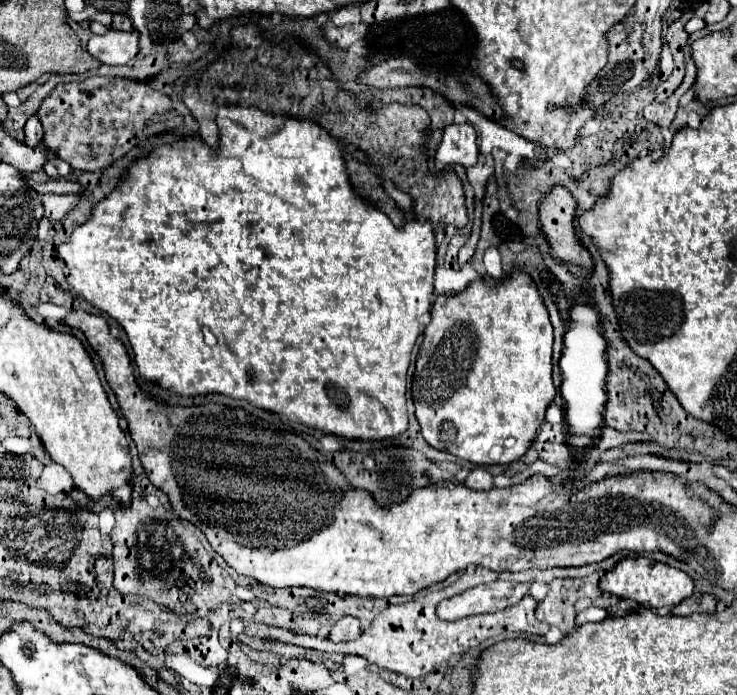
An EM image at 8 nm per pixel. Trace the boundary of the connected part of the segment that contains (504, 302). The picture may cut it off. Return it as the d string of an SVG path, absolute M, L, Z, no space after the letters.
M513 271L513 275L509 279L499 281L497 285L489 287L485 283L485 279L475 279L463 293L453 295L453 297L445 297L439 295L437 301L431 307L431 321L423 331L423 345L419 349L417 355L417 363L415 363L415 375L413 375L413 403L415 403L415 415L417 421L421 425L421 433L425 437L425 441L439 449L439 451L447 451L459 459L471 461L475 465L509 465L513 461L517 461L519 457L525 455L525 451L529 449L529 445L533 443L543 419L545 419L545 411L551 405L551 401L555 399L555 385L551 379L551 345L553 345L553 327L549 321L549 313L541 301L541 295L537 293L535 283L531 281L531 277L527 273L519 273Z

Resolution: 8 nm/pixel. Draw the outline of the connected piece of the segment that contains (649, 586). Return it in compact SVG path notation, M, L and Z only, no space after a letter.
M637 557L637 559L623 559L619 561L611 571L607 571L601 577L599 589L605 593L611 593L619 599L633 599L643 607L675 607L683 599L693 595L693 579L679 569L673 569L665 563L659 561L649 561L647 557Z

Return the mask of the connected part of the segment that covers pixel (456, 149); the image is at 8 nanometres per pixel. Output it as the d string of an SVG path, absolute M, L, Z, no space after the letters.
M453 123L445 127L441 143L435 151L435 169L445 169L447 165L463 165L469 167L477 163L479 149L477 149L477 133L469 123Z

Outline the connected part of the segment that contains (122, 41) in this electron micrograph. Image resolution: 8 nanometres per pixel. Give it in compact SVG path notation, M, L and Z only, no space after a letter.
M109 29L105 35L91 35L87 43L87 51L93 59L103 65L125 65L137 55L139 35L135 31L123 33Z

